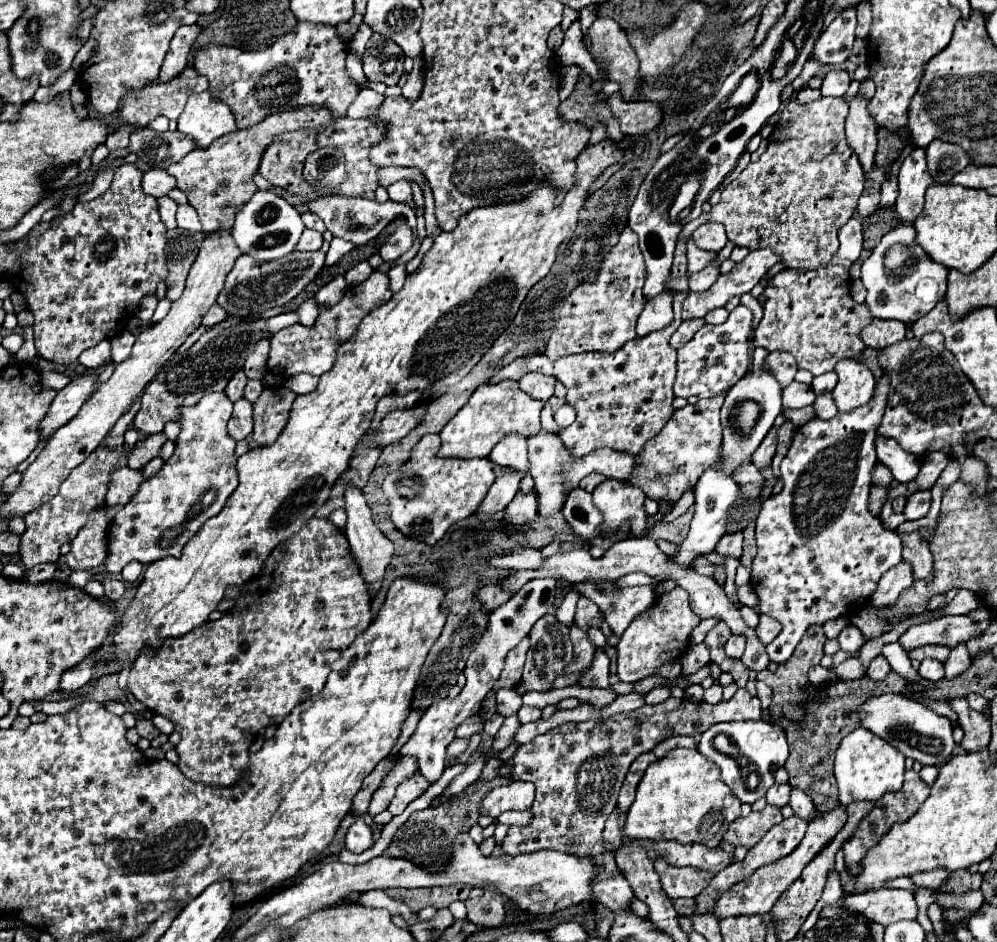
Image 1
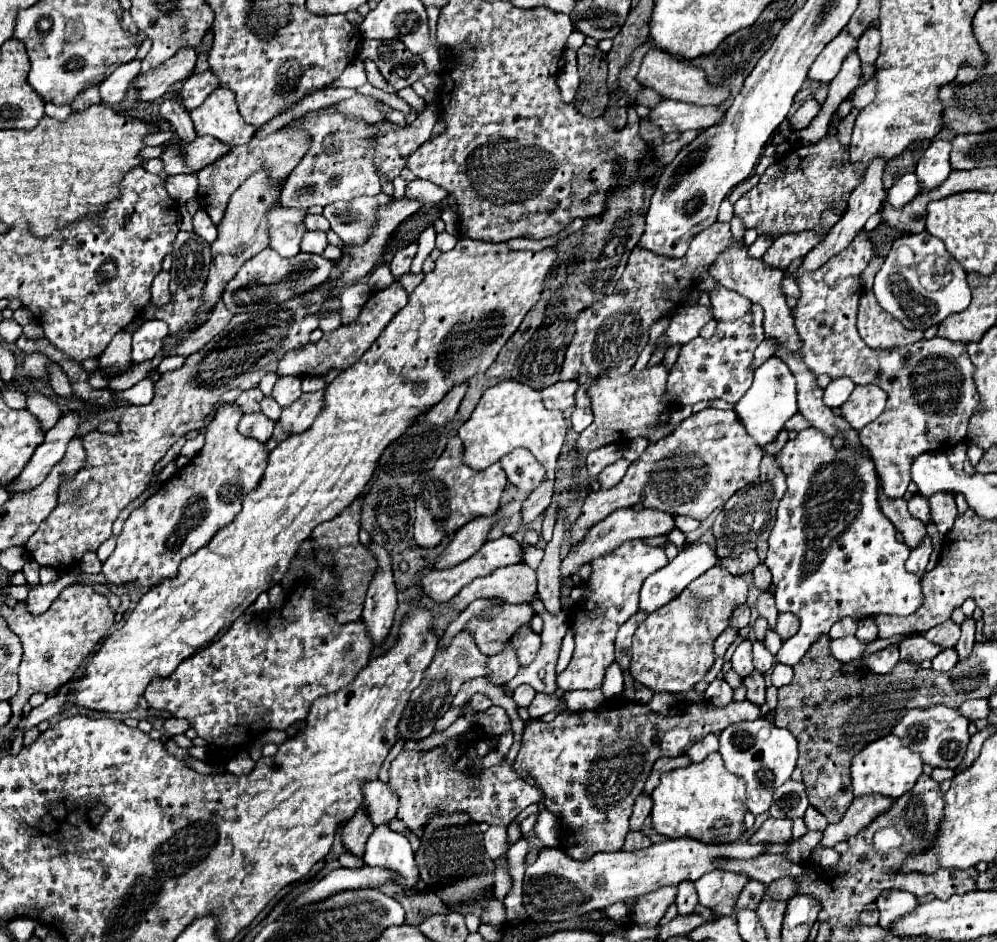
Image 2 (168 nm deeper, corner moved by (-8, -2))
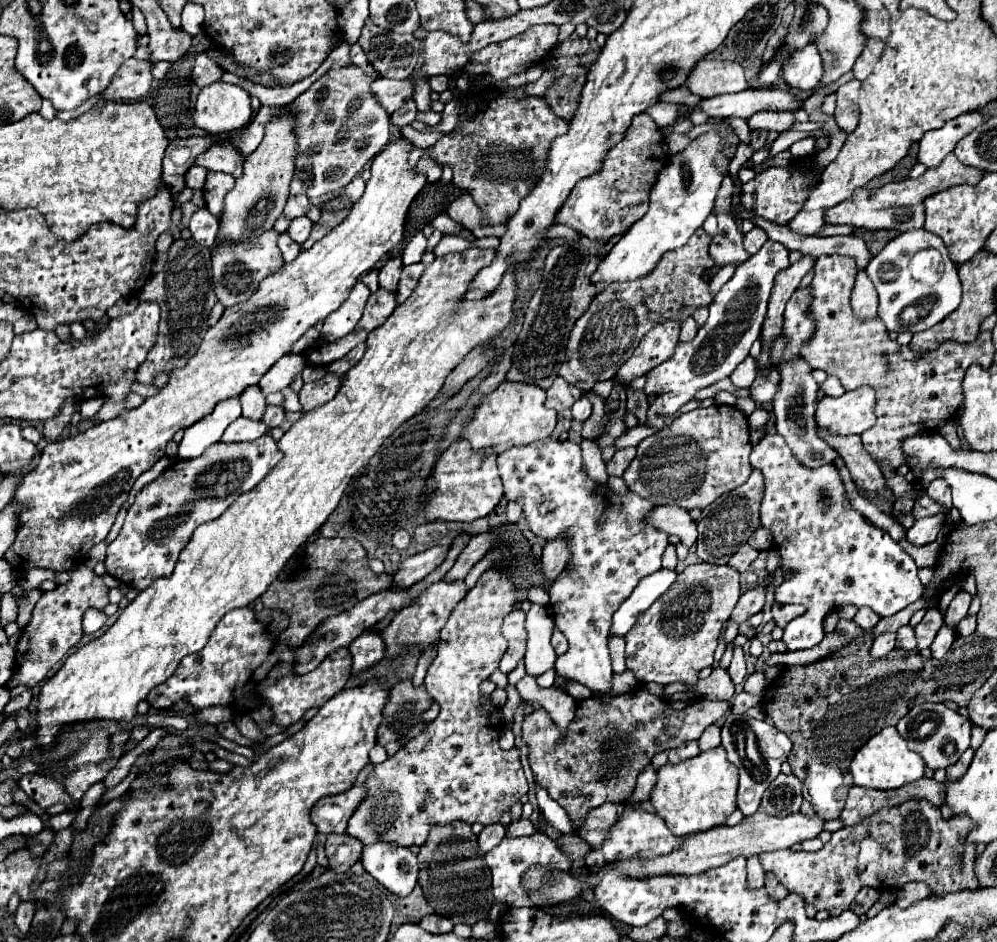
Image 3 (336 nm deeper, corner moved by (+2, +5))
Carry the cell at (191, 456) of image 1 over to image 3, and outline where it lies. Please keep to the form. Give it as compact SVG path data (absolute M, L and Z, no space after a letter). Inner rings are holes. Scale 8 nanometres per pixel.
M264 433L256 441L216 443L196 459L174 461L158 479L148 483L134 499L118 537L108 545L106 573L132 589L146 589L154 579L170 575L180 551L194 529L220 517L242 493L256 487L282 459L276 441Z

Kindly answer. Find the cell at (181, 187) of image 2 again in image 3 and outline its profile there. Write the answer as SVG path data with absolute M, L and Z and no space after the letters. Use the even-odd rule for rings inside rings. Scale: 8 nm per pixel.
M192 165L192 167L186 171L186 175L184 175L186 187L190 187L190 189L202 189L204 179L206 179L206 173L208 173L208 171L204 171L204 167Z

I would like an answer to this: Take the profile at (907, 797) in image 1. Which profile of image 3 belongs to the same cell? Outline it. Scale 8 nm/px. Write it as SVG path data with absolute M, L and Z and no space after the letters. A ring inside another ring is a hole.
M912 799L896 807L884 807L866 817L862 823L842 827L832 833L832 839L816 853L780 849L760 853L760 865L772 873L788 893L802 895L816 909L826 909L830 915L840 915L850 907L862 887L898 889L910 881L926 883L936 895L950 891L976 889L974 877L974 845L964 849L964 837L972 829L972 821L960 815L944 819L940 809L924 799Z

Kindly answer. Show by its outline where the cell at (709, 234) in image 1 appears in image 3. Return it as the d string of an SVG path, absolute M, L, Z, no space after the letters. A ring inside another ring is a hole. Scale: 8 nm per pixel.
M700 227L682 249L664 253L660 265L656 265L648 277L608 285L604 293L598 293L586 313L572 327L560 377L578 389L590 391L598 381L606 381L616 375L616 371L632 357L638 341L656 323L666 319L684 321L696 307L708 307L712 303L712 295L708 291L704 271L714 265L708 255L708 245L710 235Z

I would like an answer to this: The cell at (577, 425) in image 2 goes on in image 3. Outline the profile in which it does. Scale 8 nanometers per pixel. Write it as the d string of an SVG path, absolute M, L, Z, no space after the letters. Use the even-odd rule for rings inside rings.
M586 397L578 399L578 401L572 405L572 417L578 419L578 421L586 421L586 419L590 417L590 413L592 413L592 403L590 403Z

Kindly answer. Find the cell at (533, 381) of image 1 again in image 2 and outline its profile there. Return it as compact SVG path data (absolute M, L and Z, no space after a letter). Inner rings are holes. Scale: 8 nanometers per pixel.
M558 382L550 388L542 390L542 398L548 410L566 410L574 406L574 394L578 390L578 382Z

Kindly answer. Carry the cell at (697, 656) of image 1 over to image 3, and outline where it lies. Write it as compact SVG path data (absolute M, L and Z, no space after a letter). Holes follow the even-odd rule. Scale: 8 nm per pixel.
M770 575L764 581L766 581L764 585L758 585L754 589L748 589L746 593L742 593L742 597L740 597L736 609L732 611L732 617L726 621L726 625L732 625L732 623L738 623L740 625L750 615L754 615L754 613L758 613L762 609L762 605L764 605L764 589L770 583Z

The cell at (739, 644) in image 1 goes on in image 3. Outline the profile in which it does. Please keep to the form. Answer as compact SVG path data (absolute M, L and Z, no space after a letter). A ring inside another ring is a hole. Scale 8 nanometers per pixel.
M734 647L734 655L732 655L732 663L728 667L728 673L730 673L730 677L736 685L744 681L744 677L746 677L746 659L744 659L744 649L742 647Z

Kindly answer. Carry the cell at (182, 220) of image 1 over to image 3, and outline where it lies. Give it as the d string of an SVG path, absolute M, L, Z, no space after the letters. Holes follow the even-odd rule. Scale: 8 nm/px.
M206 207L198 209L192 219L190 219L190 231L192 231L192 239L204 247L212 247L216 233L218 233L218 217L214 217L212 213L208 213Z

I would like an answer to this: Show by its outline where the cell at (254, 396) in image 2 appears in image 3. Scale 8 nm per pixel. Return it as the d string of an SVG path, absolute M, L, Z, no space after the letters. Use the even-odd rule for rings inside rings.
M252 385L252 387L244 389L244 393L240 393L238 401L242 405L242 415L244 417L248 417L248 419L262 419L266 401L264 401L264 393L262 393L262 389L258 385Z

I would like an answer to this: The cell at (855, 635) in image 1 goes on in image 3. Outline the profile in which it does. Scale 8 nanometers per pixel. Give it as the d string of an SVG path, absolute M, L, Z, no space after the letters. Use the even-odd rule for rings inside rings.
M860 609L856 615L854 615L854 623L864 629L864 631L870 631L876 623L880 621L880 617L872 611L872 609Z

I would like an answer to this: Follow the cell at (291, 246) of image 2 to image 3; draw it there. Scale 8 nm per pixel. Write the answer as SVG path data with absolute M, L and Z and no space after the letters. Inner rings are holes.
M280 233L280 237L278 237L278 247L280 247L280 251L282 251L282 257L284 257L284 261L294 261L296 257L298 257L298 253L302 251L302 247L298 245L298 243L294 243L290 237L288 237L288 233Z

